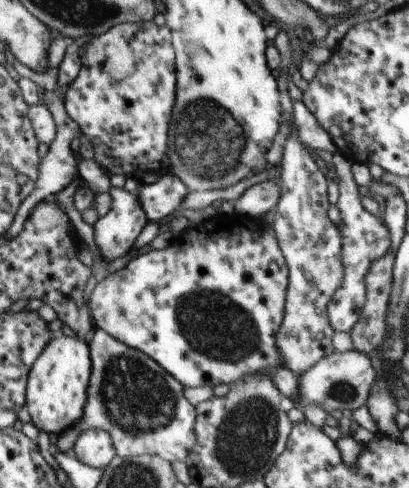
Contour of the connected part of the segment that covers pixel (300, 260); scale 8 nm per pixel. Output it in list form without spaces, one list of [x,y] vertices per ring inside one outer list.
[[[291,124],[288,139],[281,145],[281,193],[275,207],[273,228],[288,266],[289,286],[285,316],[276,334],[276,347],[283,366],[301,376],[335,351],[333,335],[336,331],[329,322],[327,305],[343,283],[345,269],[341,259],[343,249],[339,229],[328,218],[330,202],[324,173],[318,170],[311,150],[300,143],[294,124]]]

